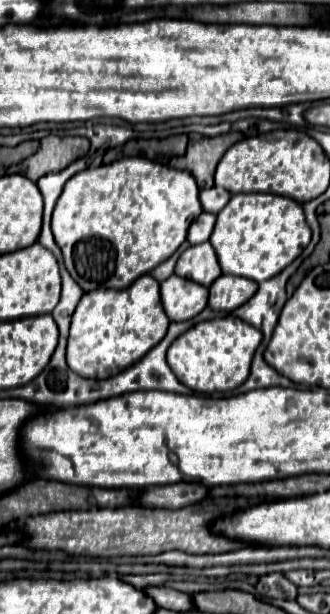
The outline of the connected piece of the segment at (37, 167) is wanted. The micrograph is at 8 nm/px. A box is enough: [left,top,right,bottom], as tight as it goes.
[18,134,90,182]

